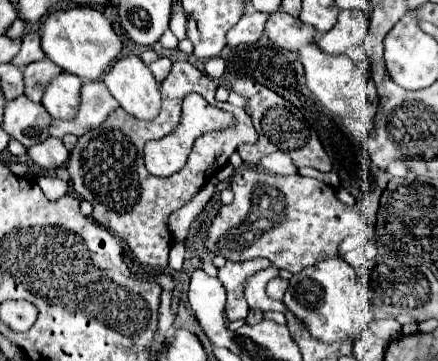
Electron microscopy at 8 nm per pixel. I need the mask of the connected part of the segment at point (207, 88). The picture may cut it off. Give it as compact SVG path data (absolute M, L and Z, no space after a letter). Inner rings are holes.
M175 62L171 74L159 84L163 104L157 118L139 120L133 118L131 114L125 114L125 110L117 108L99 128L83 134L69 156L67 170L73 188L83 200L93 204L93 220L111 230L113 234L117 234L127 244L135 260L145 268L163 272L169 266L169 250L173 246L173 236L167 226L169 214L187 204L193 198L193 194L201 186L205 186L229 162L229 156L235 152L239 144L257 142L257 132L253 130L249 112L245 108L217 102L215 90L217 84L199 68L191 66L189 62ZM189 92L197 92L205 100L213 100L213 106L235 114L237 124L231 130L223 130L217 134L203 134L201 138L197 138L189 154L189 160L181 168L181 172L167 178L153 176L145 170L141 158L143 144L147 140L161 138L161 134L169 134L179 124L181 102ZM137 182L139 182L139 200L137 200Z

